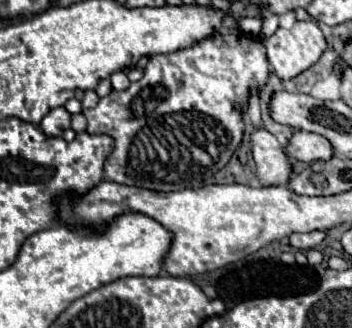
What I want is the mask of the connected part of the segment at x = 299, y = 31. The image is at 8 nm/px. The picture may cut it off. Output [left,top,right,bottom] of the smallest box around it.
[263,21,327,81]

